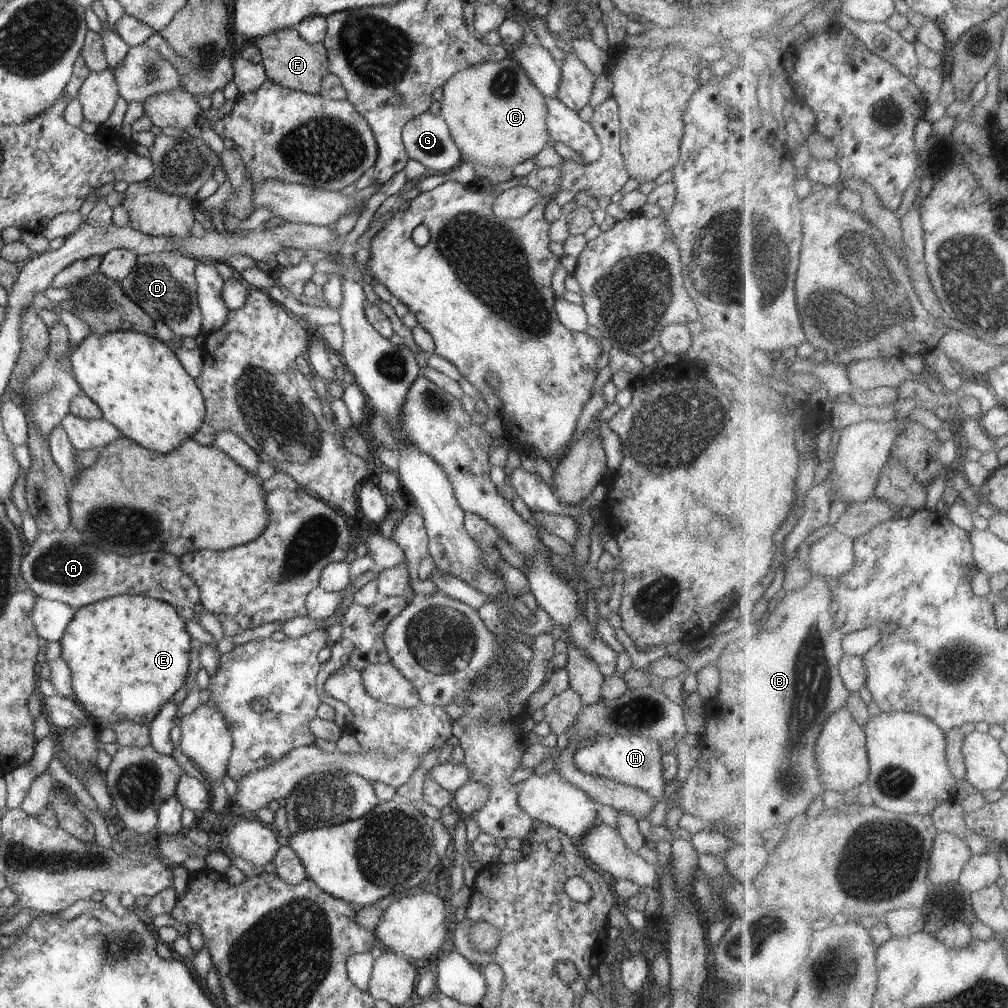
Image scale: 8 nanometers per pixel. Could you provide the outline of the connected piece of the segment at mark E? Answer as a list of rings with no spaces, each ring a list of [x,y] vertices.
[[[118,595],[101,600],[85,607],[77,609],[74,618],[67,624],[66,630],[59,640],[61,645],[61,657],[70,667],[71,683],[75,696],[75,700],[83,707],[89,716],[93,716],[95,720],[102,724],[110,726],[114,722],[130,721],[139,725],[149,726],[150,722],[160,712],[160,709],[170,701],[182,688],[182,684],[188,676],[188,664],[190,664],[190,634],[186,631],[186,621],[182,620],[180,614],[171,604],[142,595]]]

